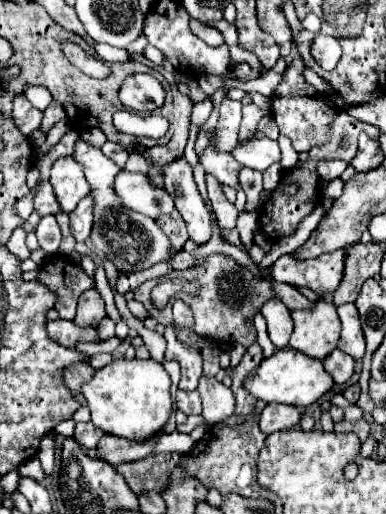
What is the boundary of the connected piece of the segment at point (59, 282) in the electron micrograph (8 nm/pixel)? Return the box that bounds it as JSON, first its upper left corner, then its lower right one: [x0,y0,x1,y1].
[37,254,95,320]

